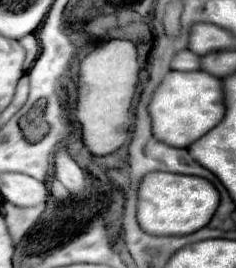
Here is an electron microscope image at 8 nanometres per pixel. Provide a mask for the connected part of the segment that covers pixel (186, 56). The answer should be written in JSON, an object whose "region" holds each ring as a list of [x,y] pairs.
{"region":[[[179,51],[171,59],[171,69],[175,71],[197,71],[197,57],[195,53],[189,51]]]}

